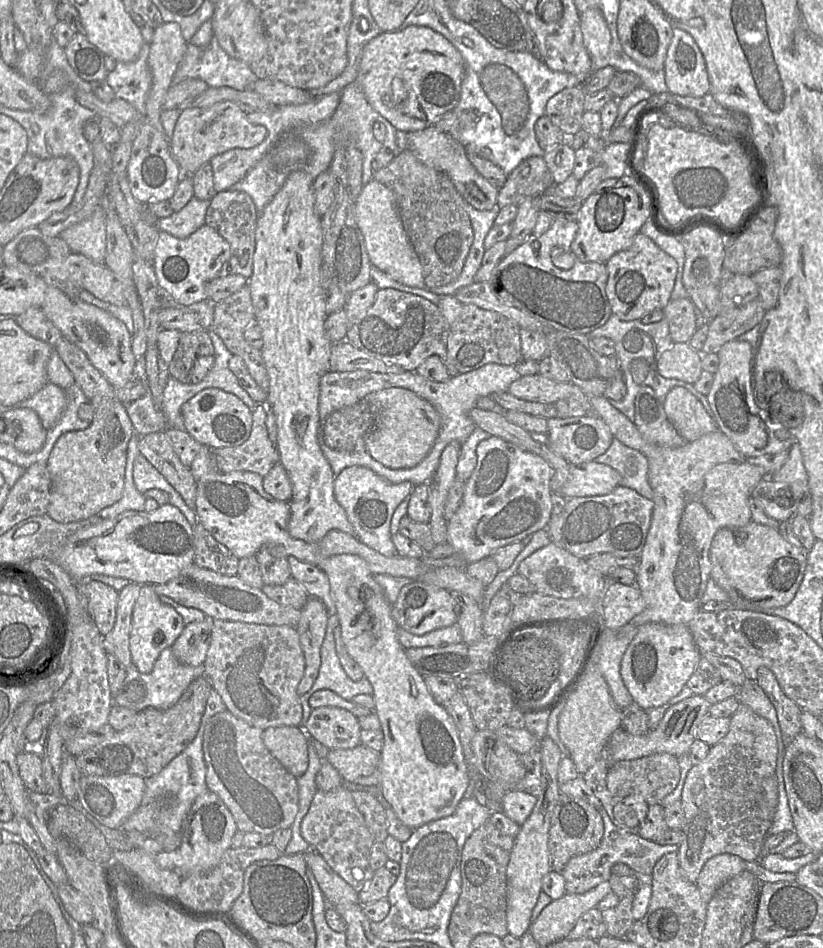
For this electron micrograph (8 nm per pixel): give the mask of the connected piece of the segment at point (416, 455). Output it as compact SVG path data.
M388 388L368 394L366 400L374 412L374 425L365 441L366 452L391 469L413 468L431 450L439 432L440 415L427 400L405 388Z

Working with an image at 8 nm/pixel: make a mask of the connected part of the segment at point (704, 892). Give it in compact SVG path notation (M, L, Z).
M729 853L719 854L710 858L703 866L696 885L704 903L712 899L719 887L730 878L745 871L746 861Z

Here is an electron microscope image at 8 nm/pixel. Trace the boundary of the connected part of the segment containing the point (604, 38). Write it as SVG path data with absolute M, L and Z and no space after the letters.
M588 8L579 14L584 46L590 59L604 58L610 49L611 34L599 8Z

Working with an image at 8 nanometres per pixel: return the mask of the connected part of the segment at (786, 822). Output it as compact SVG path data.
M777 743L777 747L778 753L775 776L777 778L778 784L778 804L775 815L771 822L771 826L768 829L767 836L794 831L793 818L789 809L788 798L783 778L783 751L785 746L783 745L783 743Z

